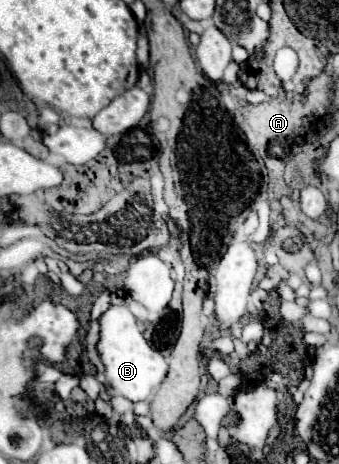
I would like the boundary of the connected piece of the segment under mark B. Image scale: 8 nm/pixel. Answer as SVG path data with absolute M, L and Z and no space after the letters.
M109 305L109 309L101 313L97 321L99 321L97 353L101 357L101 363L105 365L105 377L109 387L133 403L151 399L151 393L161 385L161 379L165 379L167 375L165 357L145 341L133 313L127 307Z

